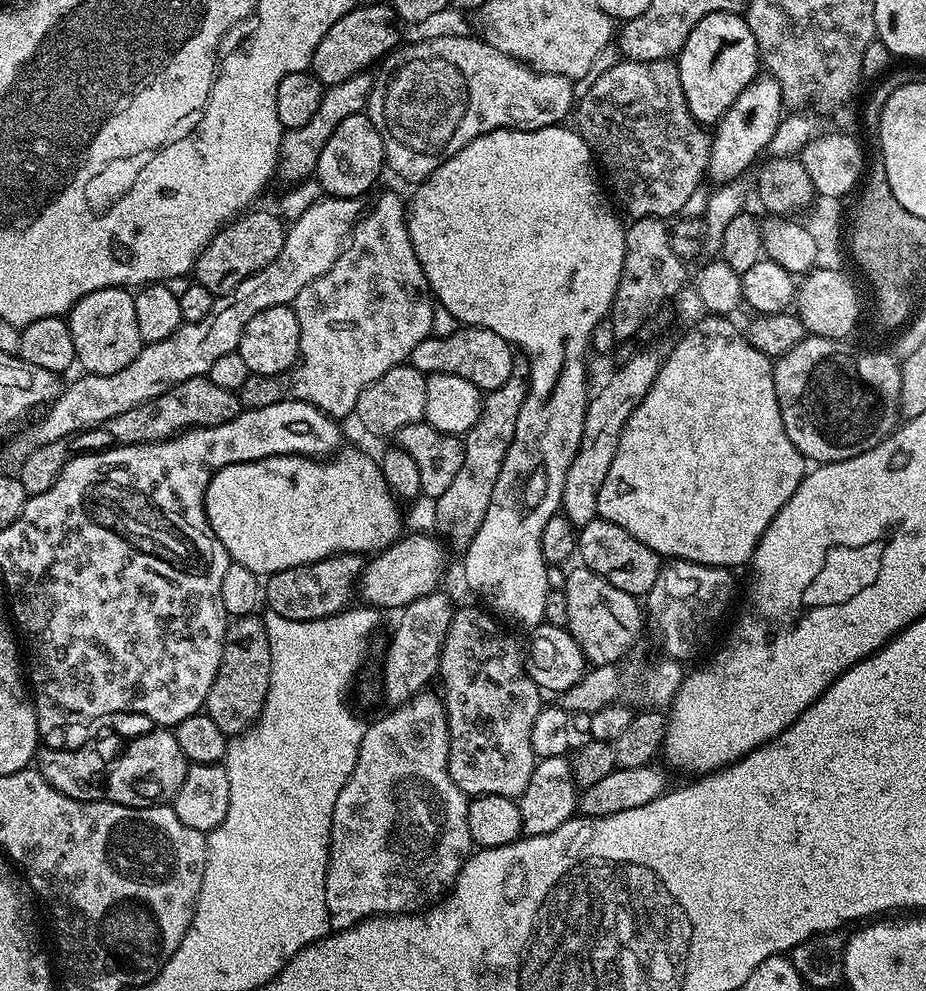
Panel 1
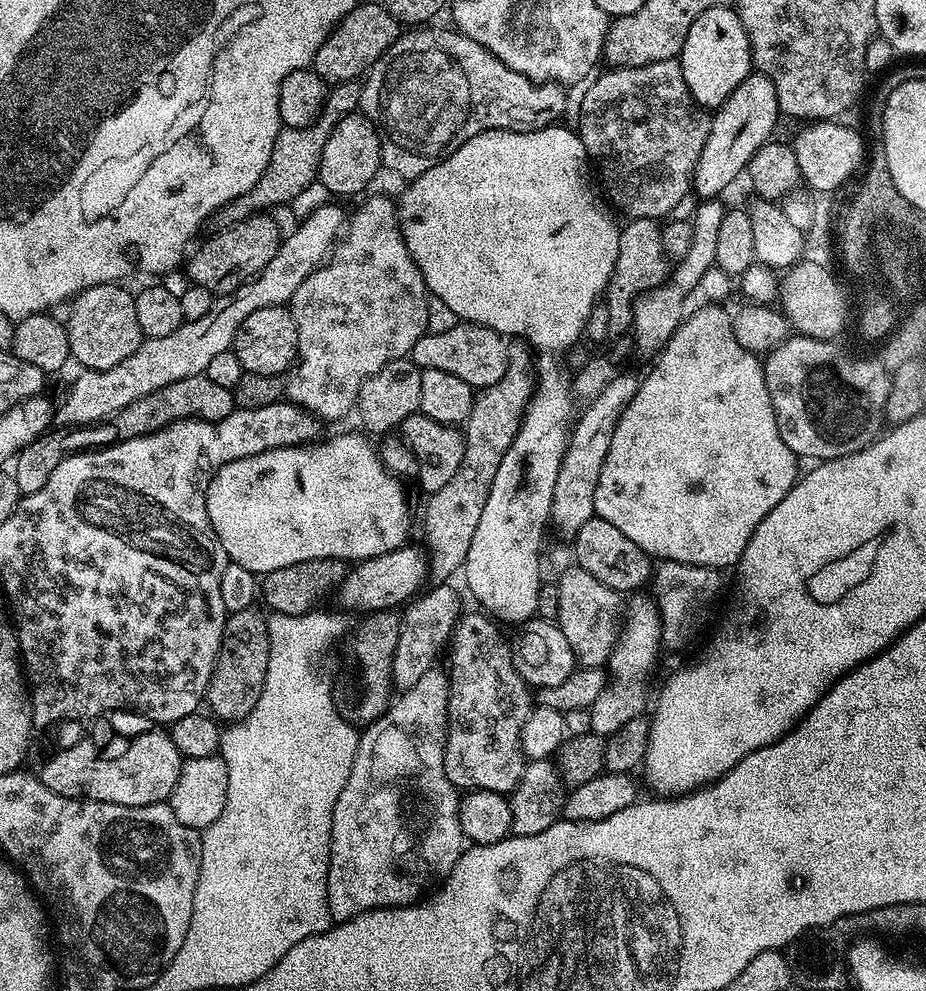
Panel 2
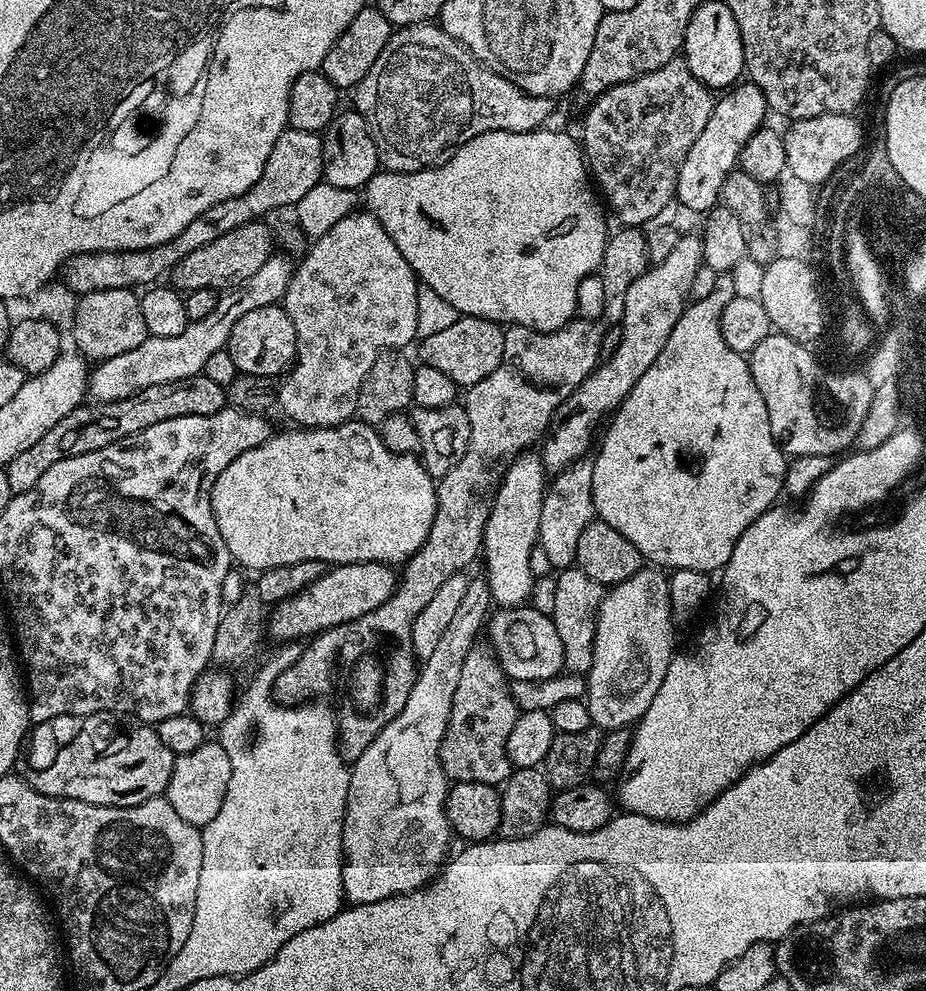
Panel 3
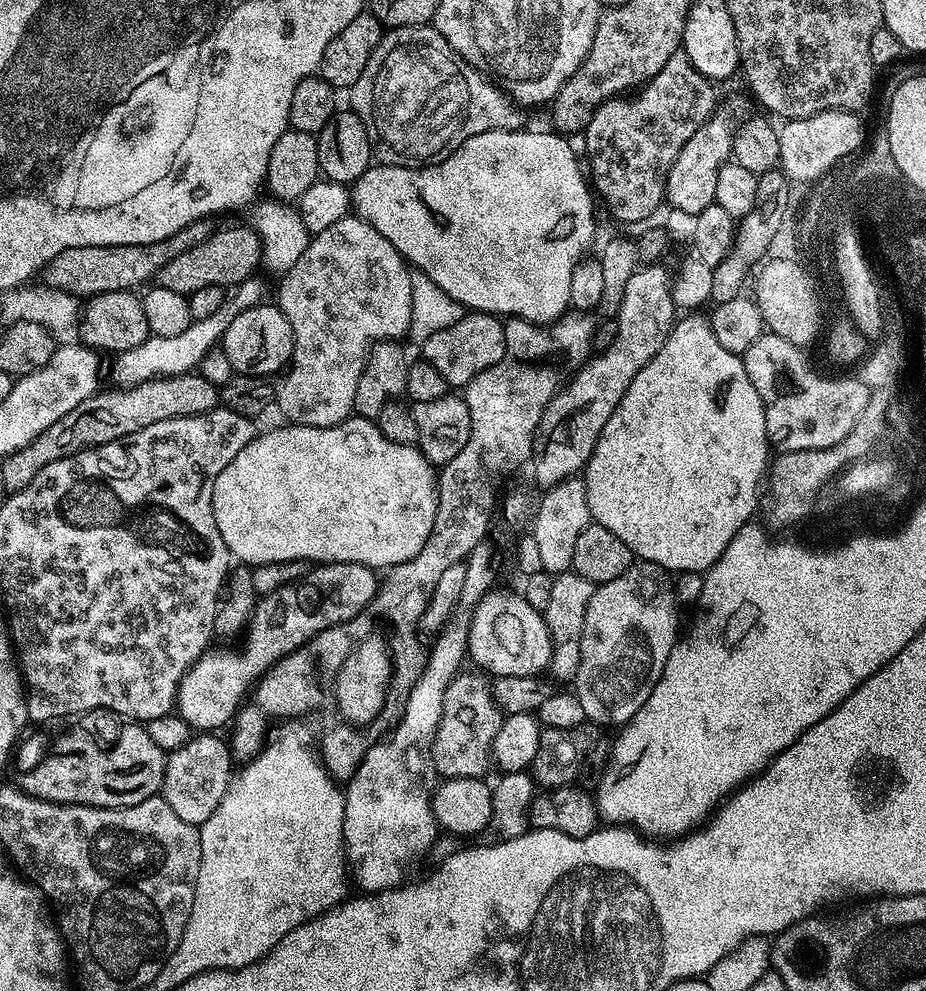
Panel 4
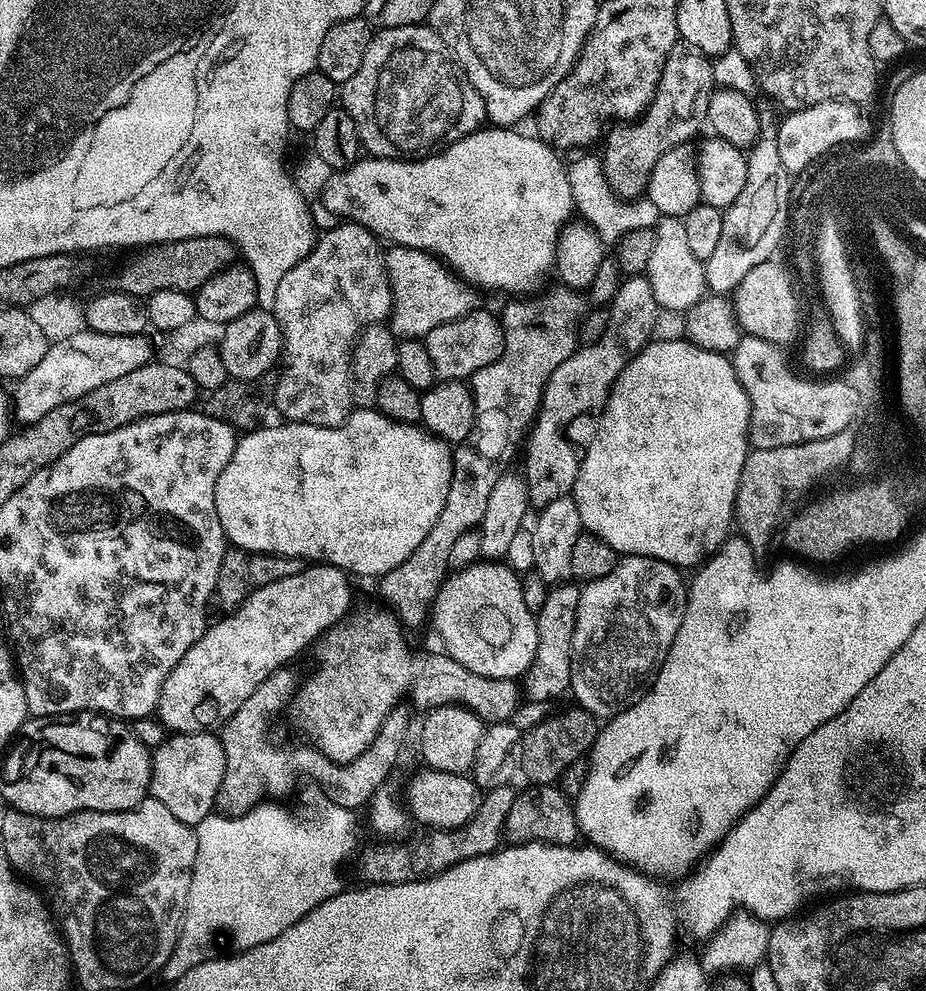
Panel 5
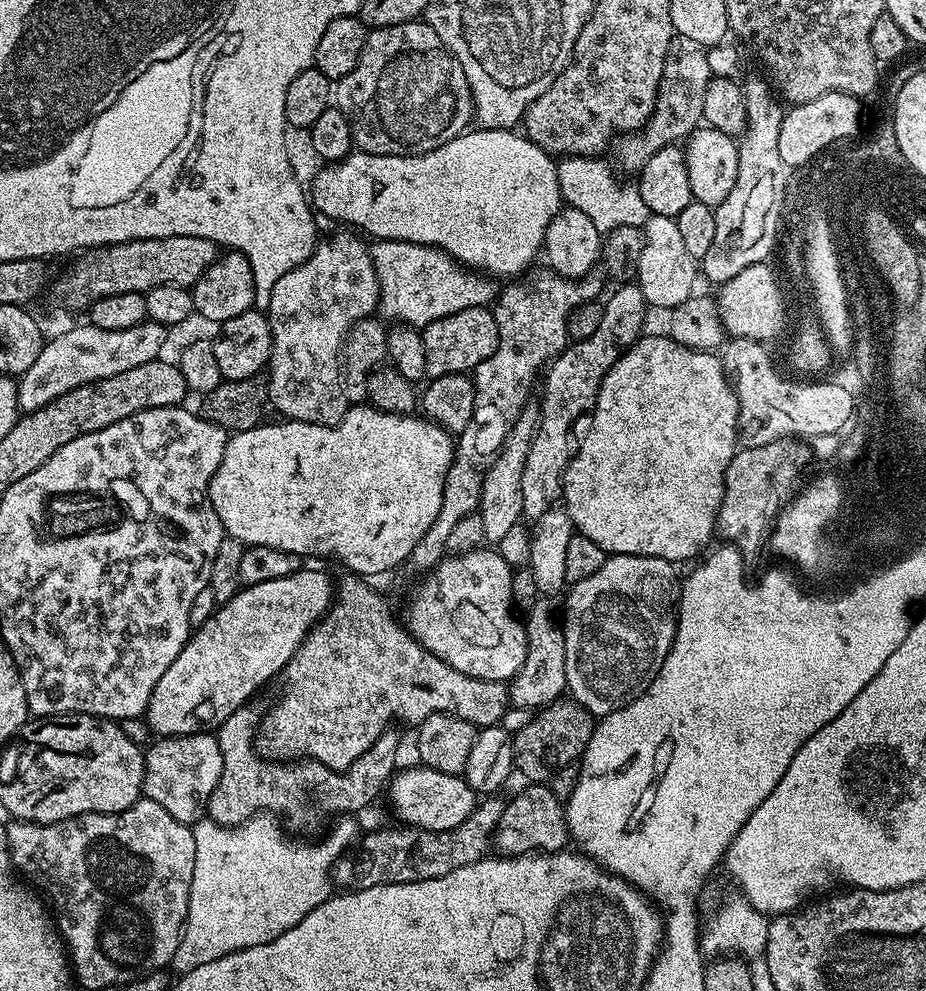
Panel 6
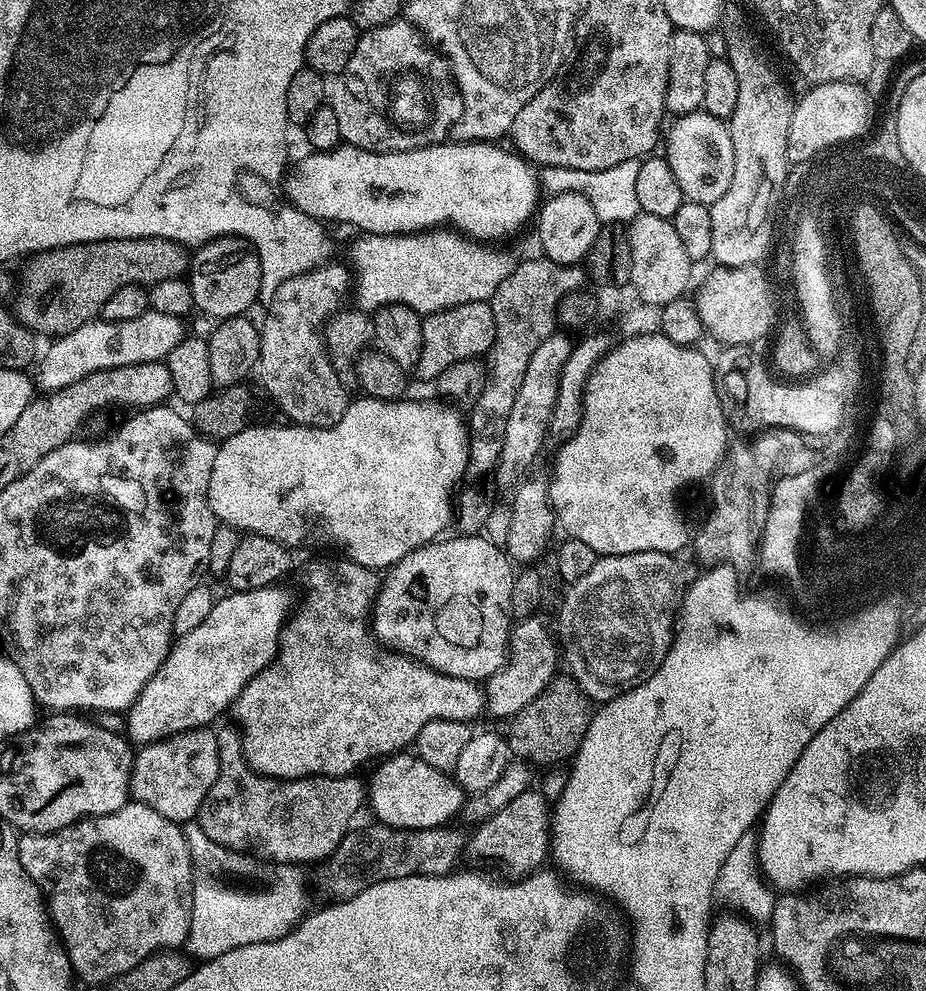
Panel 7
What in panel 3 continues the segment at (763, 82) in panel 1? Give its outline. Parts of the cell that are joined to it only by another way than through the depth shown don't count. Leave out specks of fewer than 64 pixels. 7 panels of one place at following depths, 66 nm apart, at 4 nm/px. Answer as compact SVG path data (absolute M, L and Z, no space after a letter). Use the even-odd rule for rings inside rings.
M751 82L737 83L721 96L724 97L713 103L710 122L706 122L706 130L698 134L694 146L690 146L690 154L686 154L676 179L675 199L679 207L699 214L707 214L721 203L724 183L728 175L737 171L744 144L759 131L765 123L764 115L770 112L762 90Z

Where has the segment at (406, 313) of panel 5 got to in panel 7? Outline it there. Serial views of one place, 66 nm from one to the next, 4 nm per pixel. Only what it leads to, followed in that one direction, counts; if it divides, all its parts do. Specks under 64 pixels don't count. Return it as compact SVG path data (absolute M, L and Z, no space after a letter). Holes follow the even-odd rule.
M429 230L413 232L403 236L373 236L364 234L352 248L352 258L356 262L356 280L359 307L372 314L377 308L387 304L405 304L410 310L421 314L453 308L466 302L491 301L494 290L506 282L509 274L516 269L517 257L508 252L495 252L495 247L485 246L452 230Z

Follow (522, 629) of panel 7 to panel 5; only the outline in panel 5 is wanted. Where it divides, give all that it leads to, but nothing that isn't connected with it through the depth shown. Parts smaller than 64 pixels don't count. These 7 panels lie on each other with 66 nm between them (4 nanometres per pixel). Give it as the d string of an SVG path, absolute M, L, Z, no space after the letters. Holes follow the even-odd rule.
M561 582L549 587L544 605L536 613L538 626L538 650L534 662L523 677L522 686L534 700L552 700L555 696L567 693L572 686L572 639L576 622L576 607L581 585L576 582Z

